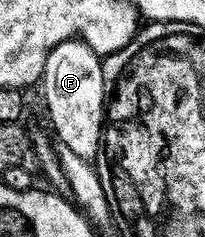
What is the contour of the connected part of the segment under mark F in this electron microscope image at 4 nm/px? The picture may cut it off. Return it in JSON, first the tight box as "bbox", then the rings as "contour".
{"bbox":[42,38,106,162],"contour":[[[79,38],[63,41],[47,55],[42,78],[44,105],[48,108],[48,121],[59,139],[74,154],[91,162],[100,152],[106,104],[103,93],[103,75],[106,72],[102,59]]]}

